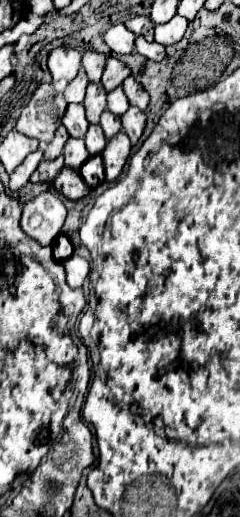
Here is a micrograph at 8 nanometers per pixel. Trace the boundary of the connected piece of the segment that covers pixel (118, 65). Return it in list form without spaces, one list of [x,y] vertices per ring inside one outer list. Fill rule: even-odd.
[[[108,57],[100,83],[104,85],[104,89],[106,89],[106,93],[108,93],[108,91],[120,87],[122,81],[124,81],[128,75],[130,75],[130,69],[128,69],[122,61],[118,61],[118,59],[114,59],[114,57]]]

